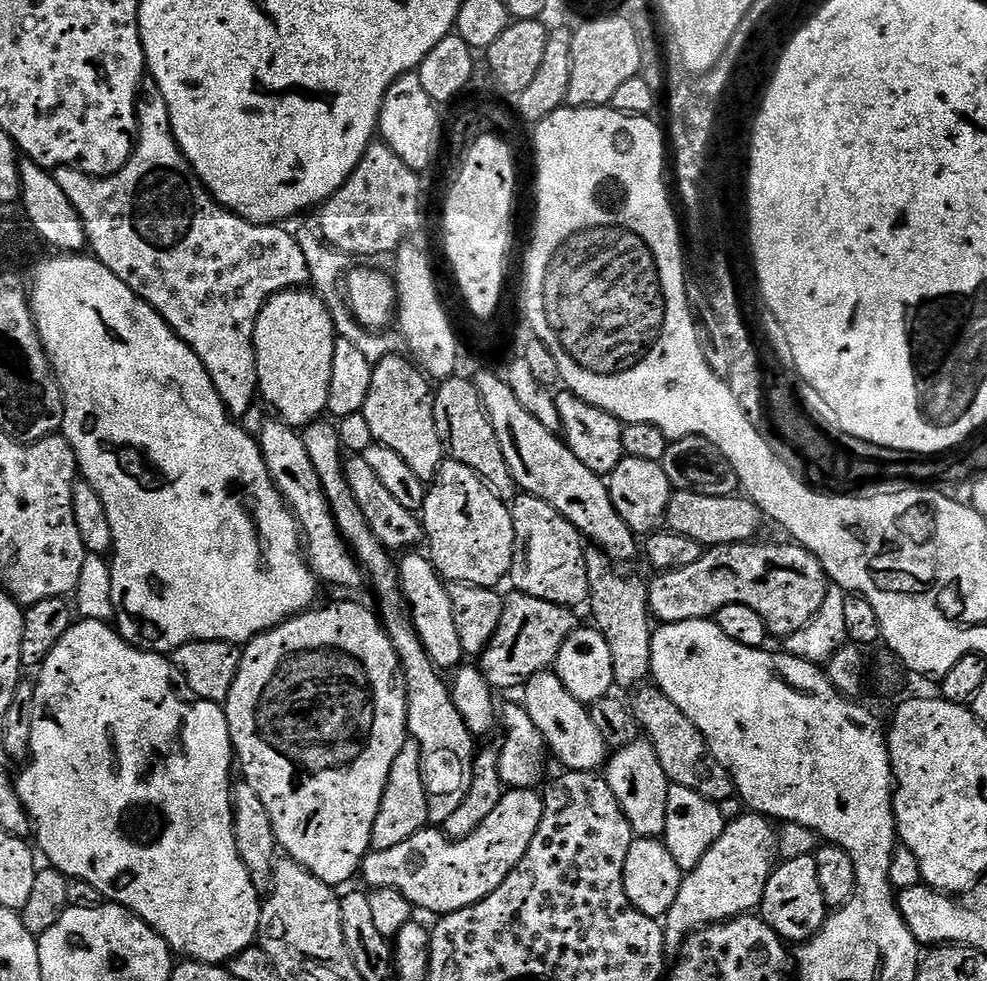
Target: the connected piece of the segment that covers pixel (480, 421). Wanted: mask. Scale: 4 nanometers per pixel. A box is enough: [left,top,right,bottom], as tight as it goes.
[434,374,518,500]

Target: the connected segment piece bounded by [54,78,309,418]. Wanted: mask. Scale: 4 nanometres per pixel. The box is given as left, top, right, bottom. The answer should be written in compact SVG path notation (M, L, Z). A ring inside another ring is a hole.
M145 78L140 83L140 92L136 96L136 147L133 148L132 157L126 162L126 166L122 166L122 170L118 170L113 176L88 176L76 166L57 168L54 175L58 186L62 186L62 194L66 194L66 198L70 198L74 210L78 210L78 214L82 218L82 226L88 235L87 247L90 249L91 255L100 263L105 264L118 278L122 278L122 282L126 282L126 286L130 286L133 294L145 300L172 327L174 334L178 334L178 338L182 338L182 342L186 342L190 346L190 350L194 350L194 354L198 354L198 358L202 362L202 366L206 368L206 374L210 376L210 382L214 384L214 390L224 404L224 409L228 415L239 418L242 414L246 414L246 410L250 410L258 392L256 387L256 351L252 345L258 314L264 303L272 296L277 296L280 292L303 289L309 283L306 254L302 254L299 239L295 235L291 236L284 229L287 227L250 222L246 218L234 214L230 209L223 208L211 196L203 182L196 176L196 172L190 166L188 159L182 154L182 150L174 138L174 130L170 122L170 106L166 106L166 98L162 98L162 90L158 90L158 86L151 78Z

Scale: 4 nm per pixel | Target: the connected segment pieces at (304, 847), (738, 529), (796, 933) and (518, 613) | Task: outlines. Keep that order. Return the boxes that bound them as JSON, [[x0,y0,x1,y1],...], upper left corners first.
[[222,600,409,886],[666,491,762,549],[758,855,830,946],[478,590,578,690]]

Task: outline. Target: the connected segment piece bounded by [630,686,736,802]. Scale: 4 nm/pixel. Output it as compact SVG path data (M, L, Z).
M641 686L631 693L630 707L636 718L639 731L643 733L654 754L658 754L658 762L662 762L662 770L666 770L666 778L672 784L686 786L686 790L694 790L694 794L702 794L702 798L725 802L733 799L736 781L725 770L722 762L714 758L708 745L708 739L666 698L662 689L655 686Z

